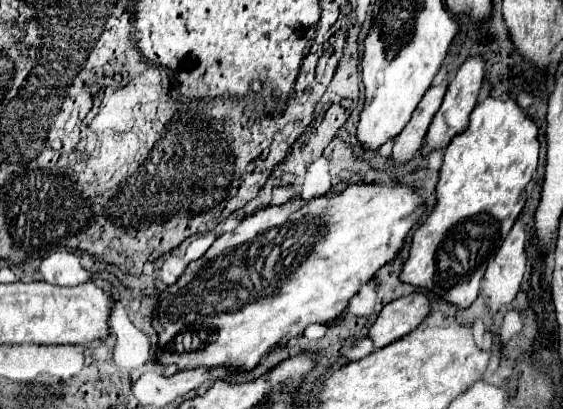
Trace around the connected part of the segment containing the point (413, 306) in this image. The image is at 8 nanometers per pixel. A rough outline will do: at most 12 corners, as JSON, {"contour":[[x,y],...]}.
{"contour":[[412,292],[380,310],[374,348],[412,332],[428,316],[426,294]]}

